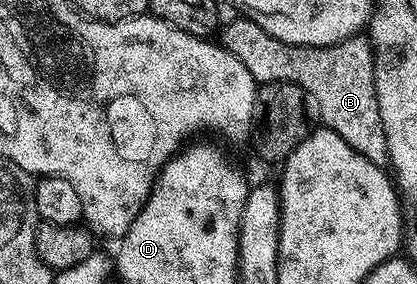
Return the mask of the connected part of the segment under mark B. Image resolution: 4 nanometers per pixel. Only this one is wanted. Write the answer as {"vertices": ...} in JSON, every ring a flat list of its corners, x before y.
{"vertices":[[236,16,236,19,227,26,228,23,222,30,224,49,230,51,234,56,238,56,238,60,242,60,246,72,250,72,250,76,254,76,257,84,266,82,293,82,298,84,303,88,305,95,310,96,314,106,314,101,316,101,316,106,320,109,320,118,324,121,321,123,327,129,338,132,338,136,342,136,342,140,346,140,346,144,350,144,350,148,354,148,354,152,366,156,366,160,370,160,374,165,381,168,389,165,388,140,384,135,378,110,378,96,376,95,378,58,371,45,365,39,363,42,363,37,348,38,347,41,339,42,336,46,295,46,270,36,270,32,258,28,258,24,254,24,249,18,243,16]]}

